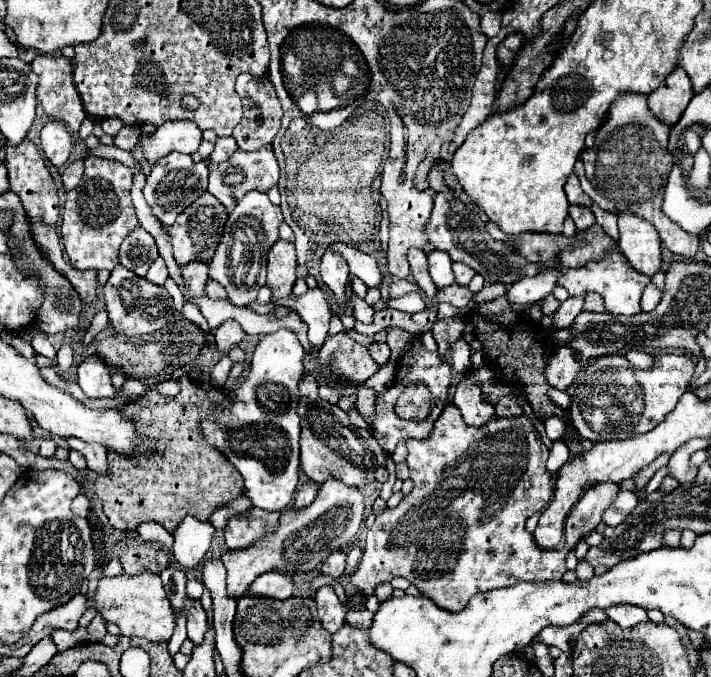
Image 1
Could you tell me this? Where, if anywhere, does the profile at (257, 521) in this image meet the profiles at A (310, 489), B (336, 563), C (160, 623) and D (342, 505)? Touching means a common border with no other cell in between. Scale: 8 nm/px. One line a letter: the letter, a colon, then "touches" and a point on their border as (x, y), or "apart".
A: apart
B: apart
C: apart
D: touches (259, 538)

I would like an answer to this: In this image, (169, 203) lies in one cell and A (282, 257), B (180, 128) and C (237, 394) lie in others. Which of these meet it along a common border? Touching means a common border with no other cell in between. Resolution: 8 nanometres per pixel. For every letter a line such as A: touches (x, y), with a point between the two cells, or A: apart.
A: apart
B: touches (170, 152)
C: apart

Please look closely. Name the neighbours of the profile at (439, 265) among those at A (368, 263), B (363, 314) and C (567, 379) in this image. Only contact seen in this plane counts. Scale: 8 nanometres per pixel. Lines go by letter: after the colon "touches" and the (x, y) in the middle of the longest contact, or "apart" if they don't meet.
A: apart
B: apart
C: apart

